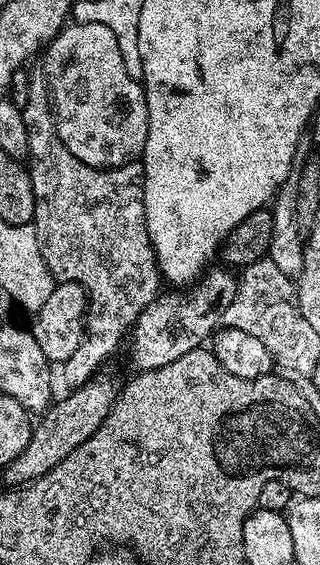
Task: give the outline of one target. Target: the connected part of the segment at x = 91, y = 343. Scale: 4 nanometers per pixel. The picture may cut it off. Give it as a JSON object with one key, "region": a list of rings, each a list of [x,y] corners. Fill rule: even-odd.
{"region":[[[33,81],[29,88],[29,100],[23,109],[28,137],[28,158],[36,217],[34,225],[42,260],[46,260],[53,279],[61,282],[76,282],[88,292],[88,312],[84,339],[78,344],[74,356],[62,364],[64,382],[68,388],[84,386],[101,373],[100,365],[120,346],[120,341],[129,337],[138,317],[151,302],[156,301],[161,289],[162,275],[156,263],[156,249],[148,235],[146,212],[144,211],[144,188],[142,174],[135,165],[125,164],[119,168],[87,166],[62,144],[56,135],[54,111],[46,97],[43,81]]]}

